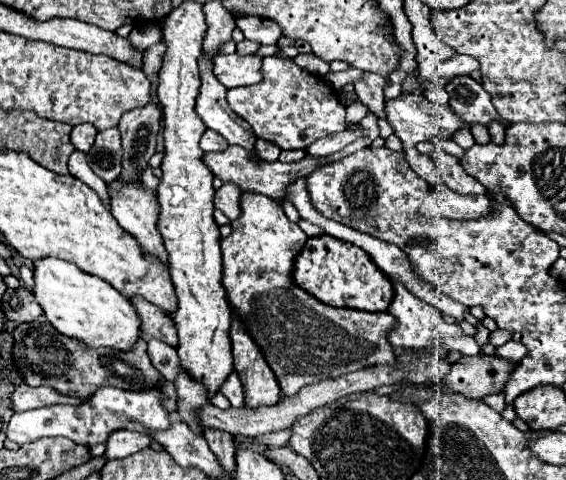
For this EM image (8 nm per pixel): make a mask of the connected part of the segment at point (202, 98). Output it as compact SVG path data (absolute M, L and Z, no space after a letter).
M228 41L228 43L222 43L214 55L208 55L208 53L200 55L198 65L200 65L200 81L202 81L202 85L200 85L200 93L198 93L198 99L196 99L196 113L200 115L200 119L204 121L204 125L208 129L214 129L216 133L220 133L230 145L240 145L240 147L246 147L246 149L254 151L256 135L254 135L252 127L228 107L226 87L218 79L214 79L214 73L212 73L212 65L214 65L212 61L214 61L214 57L218 57L218 53L234 53L234 51L236 51L234 41Z

